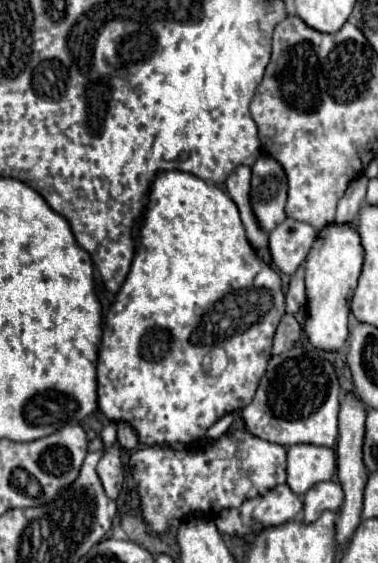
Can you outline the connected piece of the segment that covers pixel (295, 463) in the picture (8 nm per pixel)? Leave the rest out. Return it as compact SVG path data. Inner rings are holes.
M296 444L288 448L288 486L296 494L306 494L318 482L336 474L336 452L326 446Z

